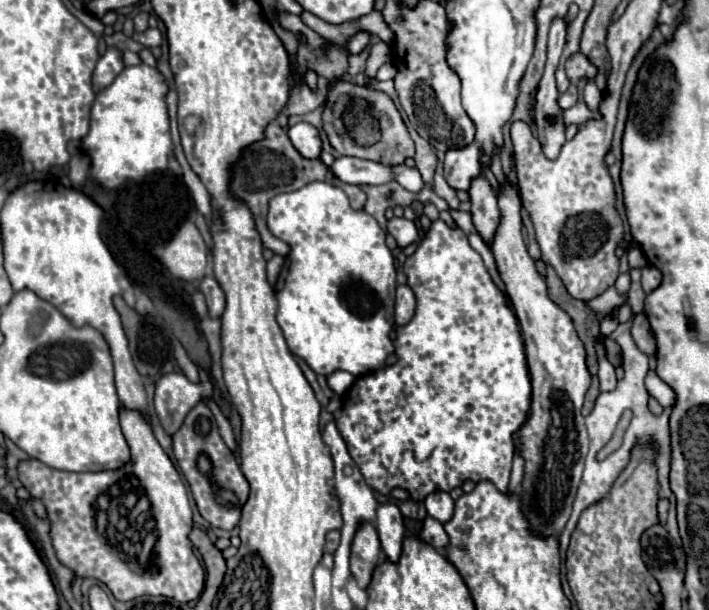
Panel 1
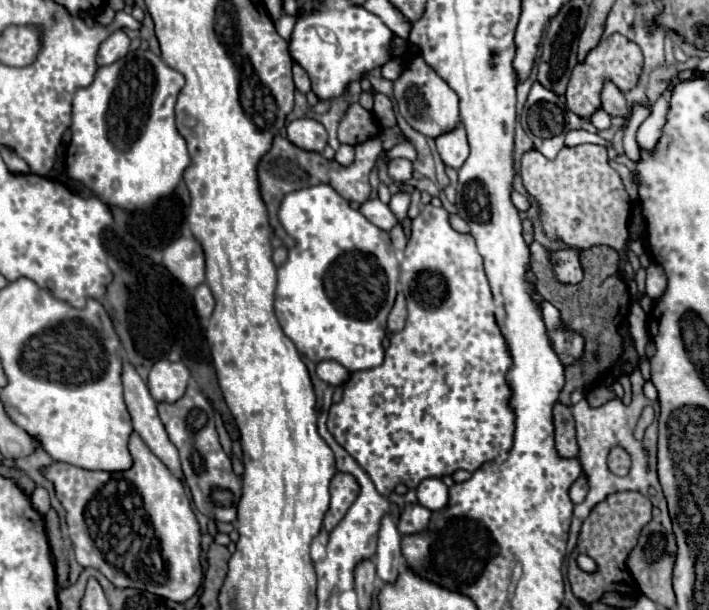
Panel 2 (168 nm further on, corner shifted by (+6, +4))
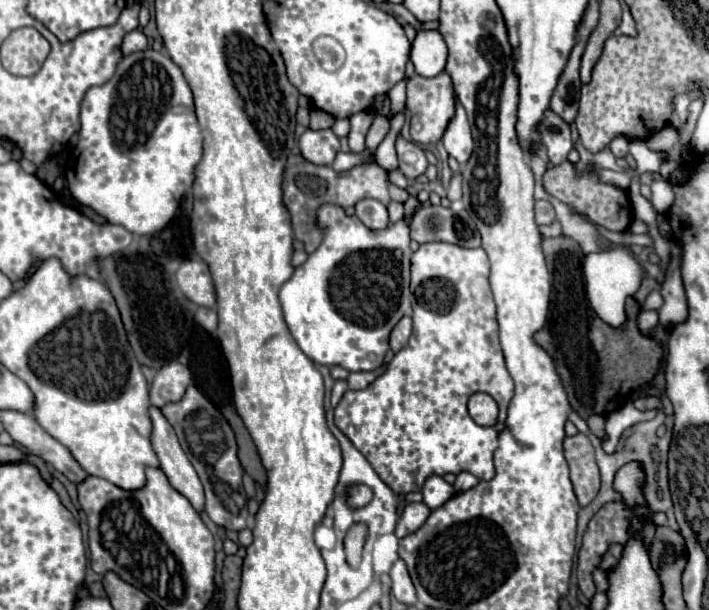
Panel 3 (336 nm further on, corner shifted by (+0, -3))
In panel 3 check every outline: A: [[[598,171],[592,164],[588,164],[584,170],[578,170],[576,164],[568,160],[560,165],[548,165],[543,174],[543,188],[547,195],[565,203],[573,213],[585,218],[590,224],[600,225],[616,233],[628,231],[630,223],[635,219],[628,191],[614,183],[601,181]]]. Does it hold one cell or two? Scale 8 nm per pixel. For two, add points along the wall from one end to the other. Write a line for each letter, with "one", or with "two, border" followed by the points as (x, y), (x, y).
A: one

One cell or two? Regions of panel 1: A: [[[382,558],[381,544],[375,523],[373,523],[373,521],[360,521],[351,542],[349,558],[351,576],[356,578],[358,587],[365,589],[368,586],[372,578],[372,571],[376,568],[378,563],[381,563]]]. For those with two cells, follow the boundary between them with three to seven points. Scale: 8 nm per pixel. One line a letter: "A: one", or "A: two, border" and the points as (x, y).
A: one

